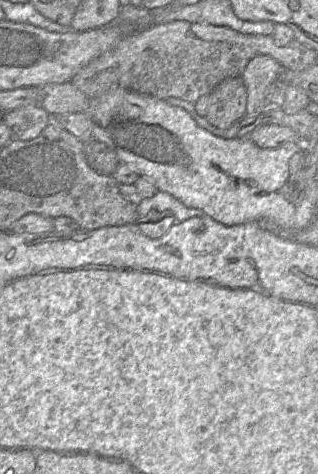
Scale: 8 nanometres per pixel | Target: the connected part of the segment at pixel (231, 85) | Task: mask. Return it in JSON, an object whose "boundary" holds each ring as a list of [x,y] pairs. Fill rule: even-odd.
{"boundary":[[[241,76],[227,78],[209,94],[207,121],[228,129],[246,115],[247,89]]]}

